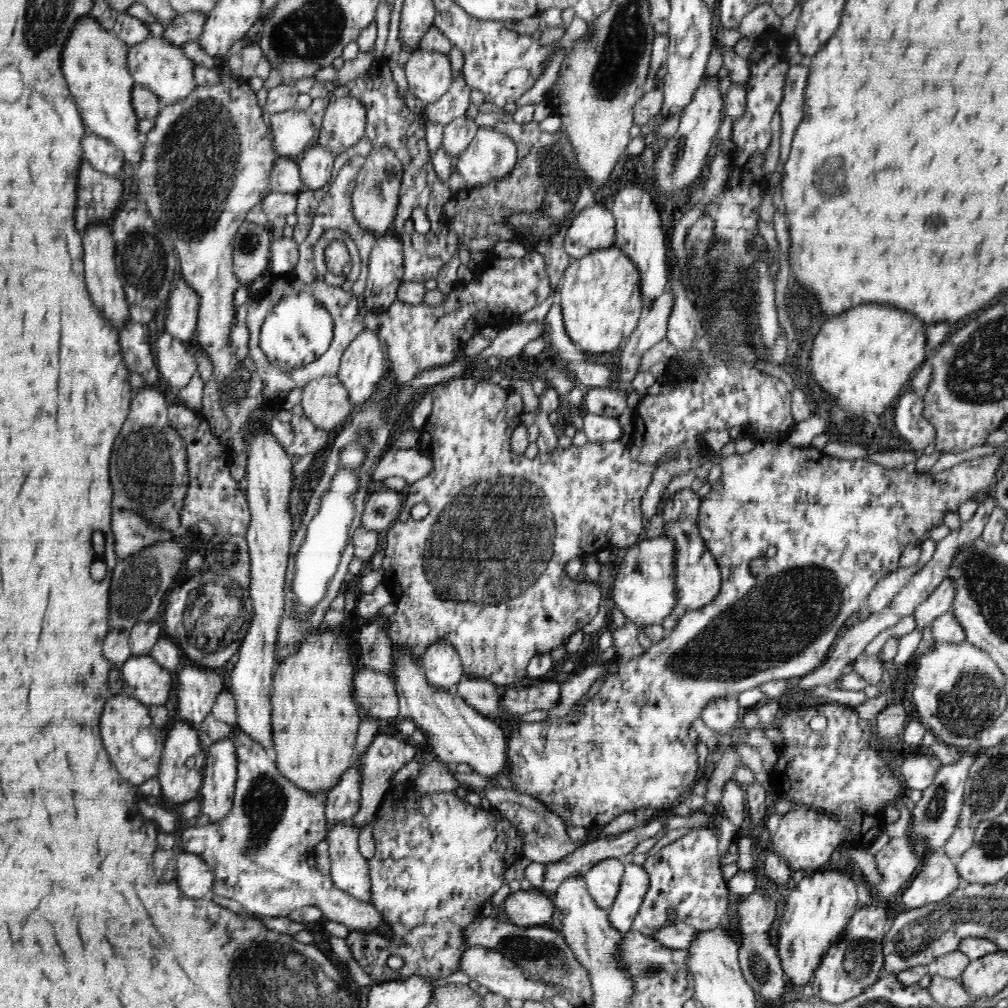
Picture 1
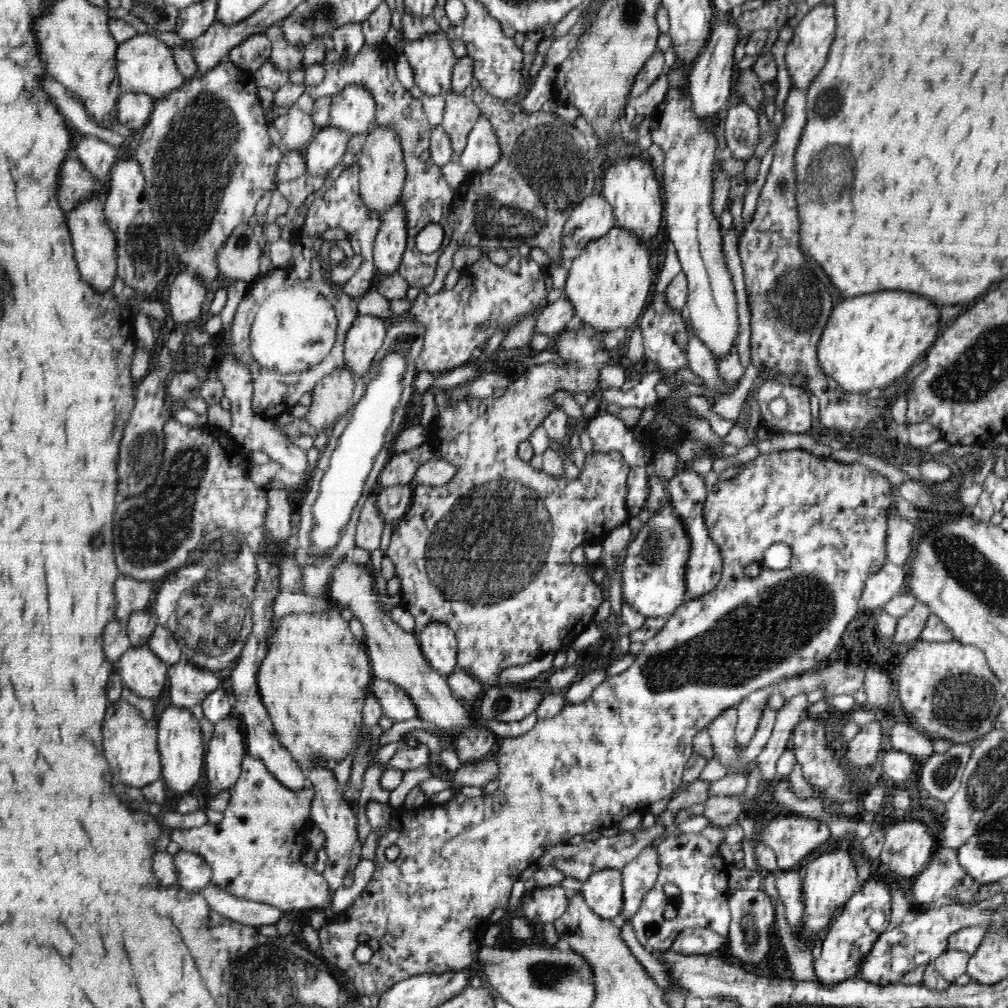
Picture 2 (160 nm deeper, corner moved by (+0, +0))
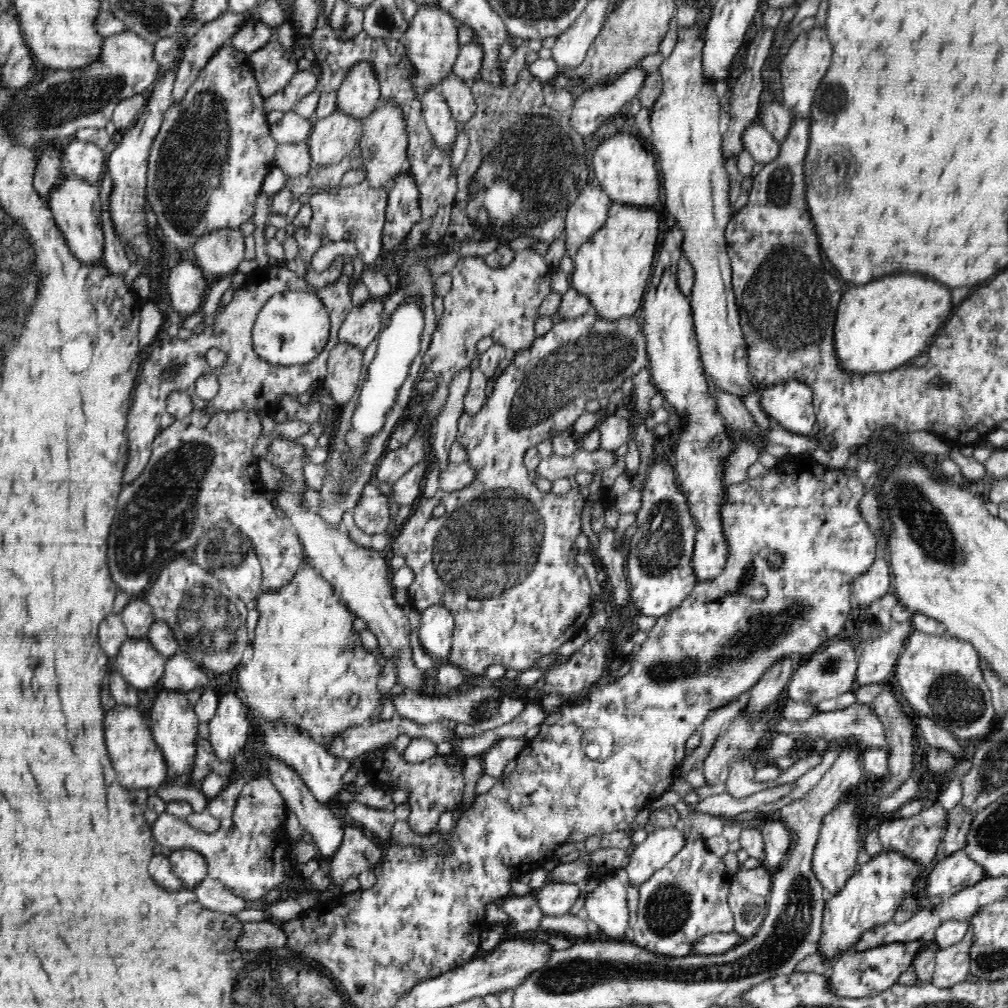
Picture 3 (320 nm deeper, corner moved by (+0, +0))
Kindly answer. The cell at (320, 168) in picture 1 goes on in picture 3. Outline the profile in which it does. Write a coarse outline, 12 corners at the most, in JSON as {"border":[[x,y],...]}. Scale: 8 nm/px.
{"border":[[338,108],[313,120],[313,166],[354,155],[363,122]]}

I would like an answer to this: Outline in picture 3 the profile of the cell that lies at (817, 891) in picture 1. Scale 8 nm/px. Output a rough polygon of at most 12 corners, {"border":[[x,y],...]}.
{"border":[[840,802],[825,817],[812,869],[836,896],[858,870],[858,807]]}

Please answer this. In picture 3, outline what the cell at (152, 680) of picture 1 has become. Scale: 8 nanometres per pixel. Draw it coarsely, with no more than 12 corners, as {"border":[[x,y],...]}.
{"border":[[129,638],[114,671],[137,689],[157,686],[167,658],[147,638]]}

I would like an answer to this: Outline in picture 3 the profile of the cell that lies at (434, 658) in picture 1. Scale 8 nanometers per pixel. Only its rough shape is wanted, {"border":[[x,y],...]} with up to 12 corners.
{"border":[[420,612],[419,639],[434,662],[453,657],[454,616]]}

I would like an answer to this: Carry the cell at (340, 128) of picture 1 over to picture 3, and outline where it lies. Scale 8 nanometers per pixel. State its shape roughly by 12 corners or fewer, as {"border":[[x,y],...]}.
{"border":[[352,66],[336,108],[364,120],[380,101],[376,70]]}

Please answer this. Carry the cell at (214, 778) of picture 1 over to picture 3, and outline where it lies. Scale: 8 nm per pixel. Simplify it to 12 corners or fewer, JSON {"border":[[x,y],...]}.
{"border":[[240,693],[220,696],[209,739],[227,761],[244,748],[250,709]]}

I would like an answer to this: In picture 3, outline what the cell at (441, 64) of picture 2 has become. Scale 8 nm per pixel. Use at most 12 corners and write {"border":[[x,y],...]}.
{"border":[[420,5],[402,43],[420,82],[440,86],[458,56],[455,19]]}

